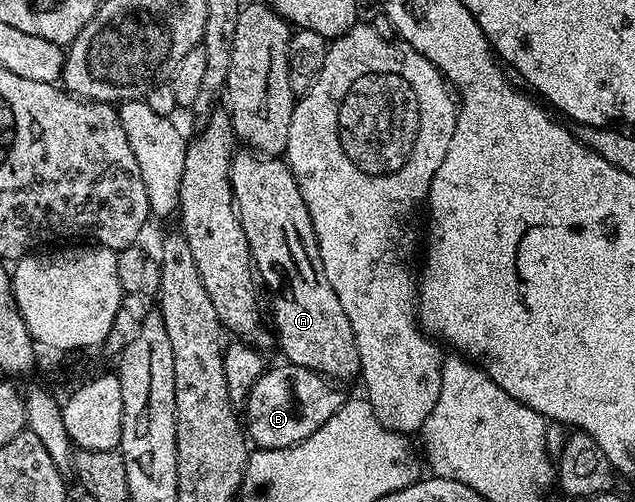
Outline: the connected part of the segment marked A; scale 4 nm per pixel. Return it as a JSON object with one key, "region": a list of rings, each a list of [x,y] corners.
{"region":[[[236,153],[231,159],[231,187],[235,209],[239,212],[239,223],[251,249],[251,261],[257,271],[258,281],[262,285],[264,282],[271,289],[271,314],[275,317],[273,334],[277,339],[277,346],[283,349],[283,354],[287,357],[284,359],[292,366],[309,368],[328,380],[358,379],[357,340],[353,336],[353,327],[349,325],[349,316],[345,316],[345,308],[341,308],[341,300],[337,300],[337,292],[333,292],[329,280],[325,280],[325,272],[319,259],[319,245],[315,242],[309,212],[305,208],[305,200],[301,200],[297,180],[282,157],[246,153]]]}

